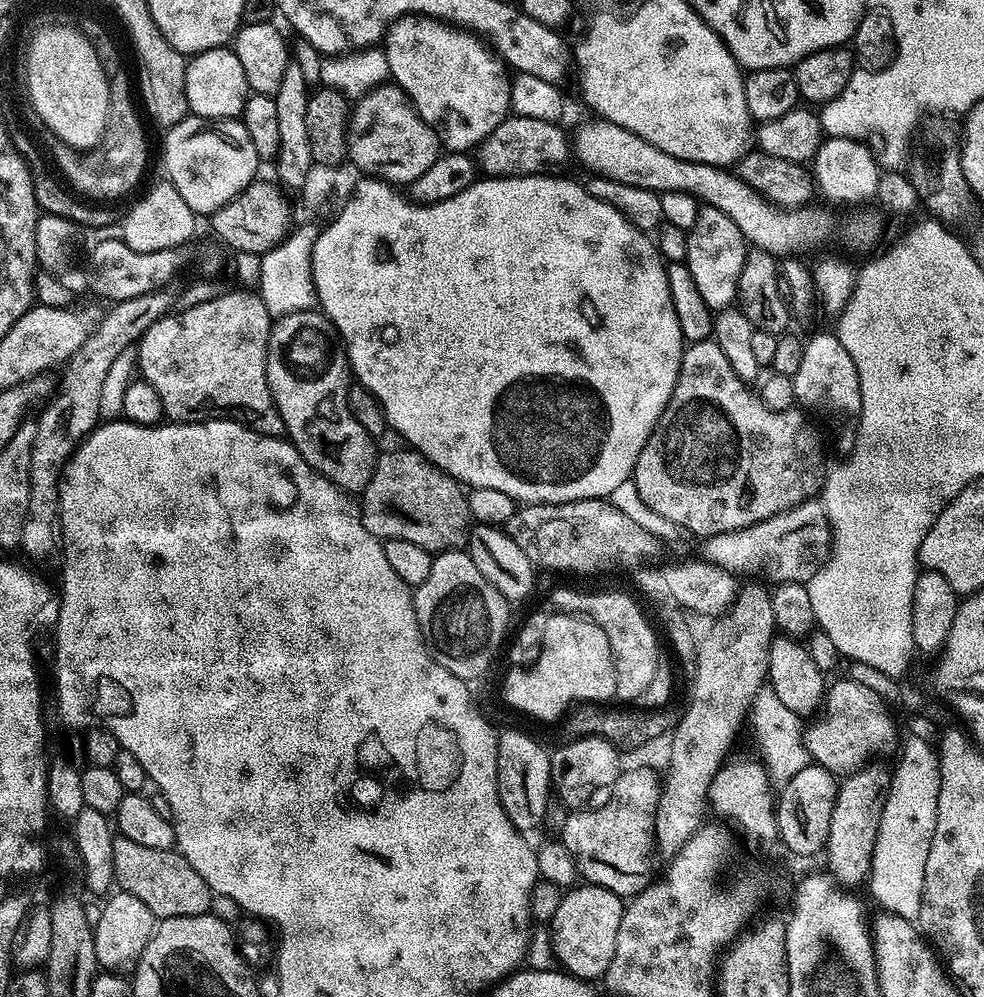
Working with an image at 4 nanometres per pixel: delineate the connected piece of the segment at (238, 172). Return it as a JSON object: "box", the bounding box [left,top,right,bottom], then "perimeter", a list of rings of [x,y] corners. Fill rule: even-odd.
{"box":[163,114,262,214],"perimeter":[[[189,114],[185,120],[167,129],[163,136],[167,183],[176,187],[186,206],[197,214],[211,214],[226,206],[226,202],[257,179],[256,171],[262,167],[254,142],[250,142],[250,134],[246,134],[246,126],[236,118],[205,120],[202,116]]]}

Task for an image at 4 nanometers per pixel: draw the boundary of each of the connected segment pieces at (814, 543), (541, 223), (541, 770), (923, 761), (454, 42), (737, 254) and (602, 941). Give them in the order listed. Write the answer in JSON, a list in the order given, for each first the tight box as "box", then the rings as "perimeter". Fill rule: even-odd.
[{"box":[703,499,834,584],"perimeter":[[[819,499],[803,500],[785,512],[733,532],[709,536],[703,541],[703,559],[733,574],[748,570],[765,572],[776,584],[803,584],[814,578],[832,554],[834,531],[828,511]]]},{"box":[313,174,686,505],"perimeter":[[[556,174],[480,178],[477,179],[475,184],[471,184],[466,190],[462,190],[462,194],[454,194],[454,198],[446,198],[442,202],[434,202],[433,204],[419,204],[407,195],[404,197],[400,193],[403,191],[397,190],[387,180],[379,178],[360,179],[364,180],[358,181],[353,186],[348,201],[340,208],[340,213],[328,225],[323,225],[319,229],[316,241],[313,244],[313,284],[319,311],[328,317],[329,322],[336,329],[344,355],[348,357],[348,367],[351,375],[380,404],[389,429],[393,433],[396,431],[398,435],[404,436],[405,442],[408,443],[405,445],[411,446],[421,456],[425,456],[435,468],[440,468],[447,476],[453,476],[455,480],[459,480],[461,485],[467,486],[469,489],[502,490],[502,494],[510,494],[510,498],[523,502],[525,505],[565,504],[575,500],[599,500],[611,497],[611,492],[615,488],[622,487],[624,483],[627,485],[638,454],[642,454],[642,446],[646,446],[646,442],[650,438],[662,410],[670,402],[670,394],[674,390],[674,382],[678,378],[678,370],[686,347],[682,326],[678,326],[678,314],[674,314],[674,301],[670,298],[670,282],[668,281],[666,261],[661,256],[660,249],[654,243],[653,237],[647,232],[635,228],[622,213],[614,210],[614,206],[610,206],[606,202],[591,196],[583,183],[575,184],[572,180],[560,180],[564,178]],[[488,232],[620,232],[620,240],[612,240],[612,248],[608,248],[608,240],[604,240],[604,244],[600,244],[600,236],[596,236],[596,256],[604,256],[604,264],[596,264],[596,268],[604,268],[604,276],[612,276],[612,268],[624,268],[624,296],[616,296],[616,288],[600,288],[600,276],[588,276],[588,264],[584,264],[584,276],[580,276],[580,272],[568,272],[568,268],[556,268],[556,256],[560,256],[560,248],[556,248],[556,244],[552,244],[552,240],[528,240],[528,236],[524,236],[524,240],[508,240],[508,248],[496,248],[496,244],[500,244],[500,240],[496,240],[496,236],[488,236]],[[492,248],[496,248],[496,252],[512,252],[512,256],[500,256],[500,260],[512,260],[512,264],[508,264],[508,268],[496,268],[496,264],[492,264],[492,268],[484,268],[484,272],[476,272],[476,252],[480,252],[480,256],[484,256],[484,252],[488,252],[488,256],[492,256]]]},{"box":[498,732,552,834],"perimeter":[[[524,732],[499,733],[498,746],[498,794],[506,814],[519,832],[531,834],[544,823],[546,806],[552,787],[552,758],[532,736]]]},{"box":[866,739,940,922],"perimeter":[[[905,739],[904,753],[891,769],[892,781],[881,812],[877,840],[872,852],[872,866],[866,887],[884,907],[885,913],[913,922],[920,919],[922,906],[922,878],[926,878],[926,858],[938,818],[938,790],[940,789],[940,757],[931,743]]]},{"box":[382,16,512,152],"perimeter":[[[406,16],[389,29],[382,49],[389,60],[391,79],[396,87],[408,95],[416,113],[432,127],[447,151],[468,152],[475,149],[502,121],[508,119],[512,106],[509,69],[479,36],[428,16]]]},{"box":[686,207,749,313],"perimeter":[[[701,207],[698,222],[688,233],[688,259],[686,261],[690,274],[694,274],[694,283],[702,293],[702,299],[713,313],[720,313],[724,308],[736,304],[736,287],[742,274],[742,262],[746,258],[749,245],[742,230],[722,214],[722,210]]]},{"box":[550,882,625,981],"perimeter":[[[584,882],[565,891],[558,914],[554,914],[550,922],[555,963],[578,980],[599,981],[608,971],[610,958],[614,958],[614,942],[618,942],[618,926],[622,926],[625,907],[625,901],[618,894],[597,884]]]}]

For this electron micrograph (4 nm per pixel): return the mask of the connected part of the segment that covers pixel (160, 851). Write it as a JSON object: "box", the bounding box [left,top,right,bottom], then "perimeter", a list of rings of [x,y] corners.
{"box":[113,835,213,920],"perimeter":[[[117,835],[113,842],[113,864],[115,885],[144,902],[158,920],[202,916],[211,911],[213,892],[206,880],[175,849],[141,846]]]}

